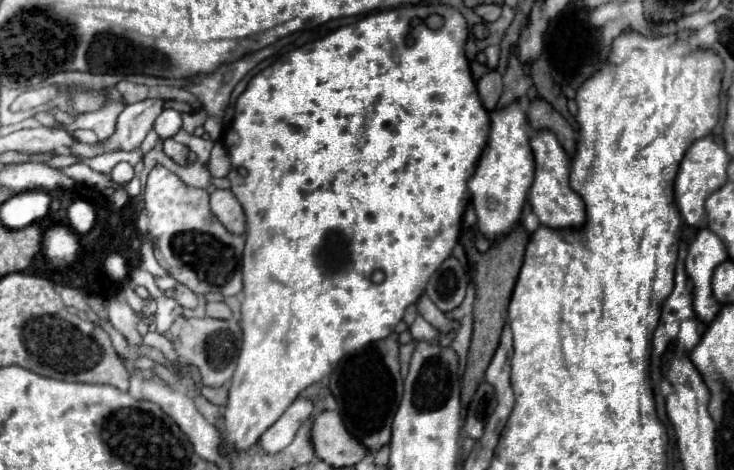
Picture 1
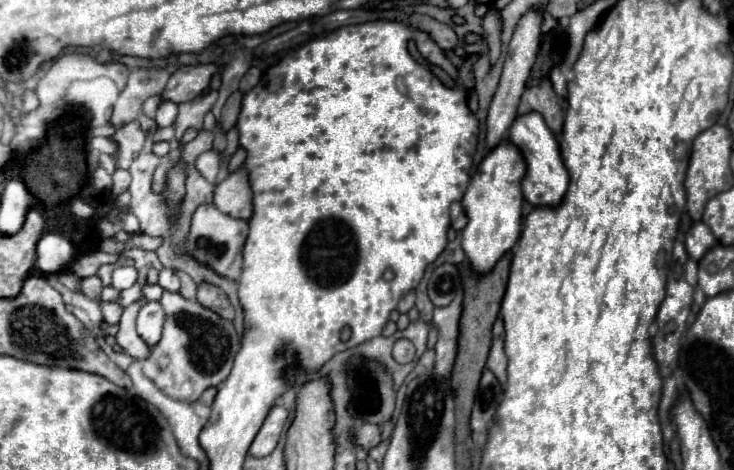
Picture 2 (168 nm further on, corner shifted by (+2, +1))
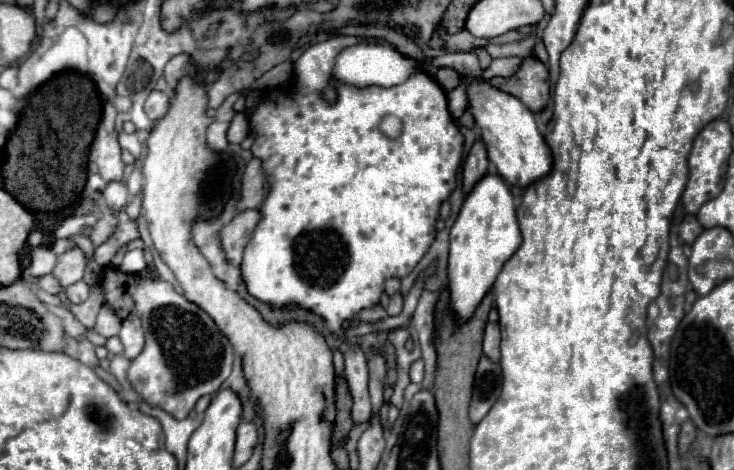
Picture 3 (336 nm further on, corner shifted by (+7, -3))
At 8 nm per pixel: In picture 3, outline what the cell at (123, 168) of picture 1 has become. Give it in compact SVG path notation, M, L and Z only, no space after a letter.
M109 182L107 188L103 190L105 202L107 206L117 212L119 208L123 208L127 204L127 186L123 182Z

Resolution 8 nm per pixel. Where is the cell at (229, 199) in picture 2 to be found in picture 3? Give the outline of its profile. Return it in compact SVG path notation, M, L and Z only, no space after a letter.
M253 158L241 178L241 198L237 202L237 210L245 212L251 208L259 208L265 196L265 176L261 170L261 160Z

